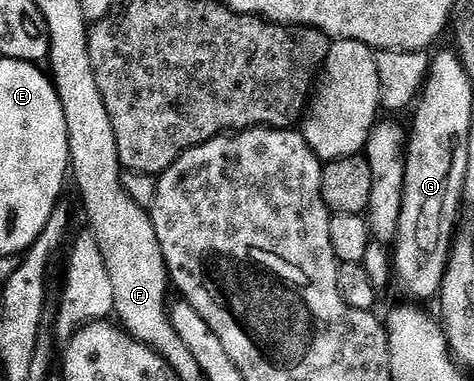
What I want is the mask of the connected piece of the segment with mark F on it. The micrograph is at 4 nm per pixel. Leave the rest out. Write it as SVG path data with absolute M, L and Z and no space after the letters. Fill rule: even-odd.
M63 67L59 74L55 76L55 83L60 90L69 121L69 134L71 136L71 163L75 168L75 177L77 173L77 183L81 186L81 199L85 202L85 215L89 218L90 225L93 226L90 227L92 234L97 236L97 244L101 250L101 256L105 258L105 268L111 277L111 285L113 286L113 311L115 312L115 315L118 315L118 317L122 319L122 321L120 320L122 324L129 324L127 331L134 340L144 343L146 347L156 351L157 354L162 357L170 357L169 355L184 356L186 354L185 346L182 345L177 338L177 334L175 333L175 329L173 328L173 324L171 322L171 311L167 306L167 303L165 307L165 294L167 294L168 291L171 291L171 278L164 261L165 254L161 252L159 237L155 231L155 225L153 223L145 223L145 218L149 216L148 210L143 215L141 215L141 212L146 209L145 207L141 208L139 211L133 211L133 205L137 202L137 199L135 198L131 203L129 203L129 200L131 200L134 196L131 195L129 198L125 199L125 197L129 194L126 184L123 183L117 187L118 181L123 179L123 168L121 166L121 158L119 157L119 149L117 148L117 131L113 127L113 119L109 116L109 107L105 103L104 94L99 93L98 88L97 91L93 88L93 81L95 83L95 71L81 71L81 69L71 69L71 67Z

